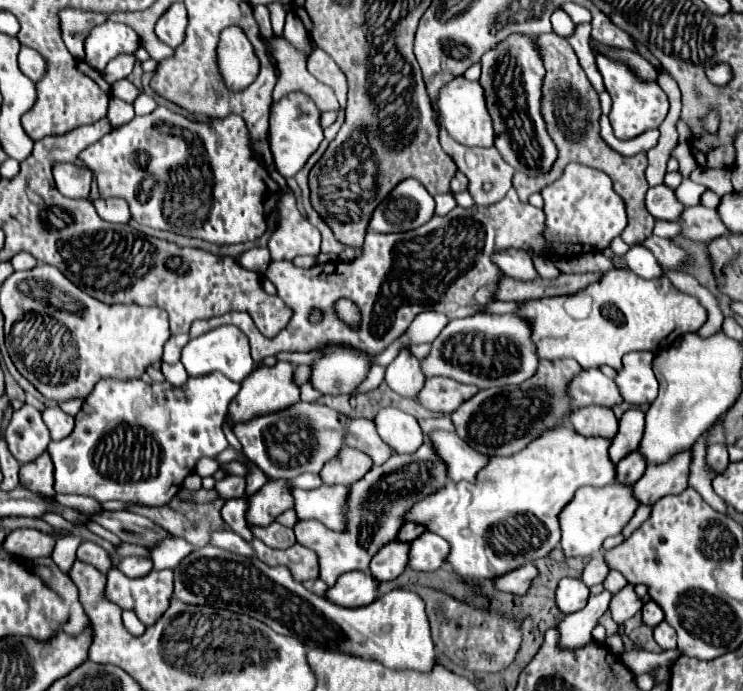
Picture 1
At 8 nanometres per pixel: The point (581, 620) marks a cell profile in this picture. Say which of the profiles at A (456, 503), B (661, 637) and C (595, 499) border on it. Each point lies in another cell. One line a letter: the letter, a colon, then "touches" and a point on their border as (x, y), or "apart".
A: apart
B: apart
C: apart

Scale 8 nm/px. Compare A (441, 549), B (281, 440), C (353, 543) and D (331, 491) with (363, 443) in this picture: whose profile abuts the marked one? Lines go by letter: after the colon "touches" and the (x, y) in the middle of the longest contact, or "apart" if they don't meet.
A: apart
B: touches (346, 432)
C: touches (385, 461)
D: apart

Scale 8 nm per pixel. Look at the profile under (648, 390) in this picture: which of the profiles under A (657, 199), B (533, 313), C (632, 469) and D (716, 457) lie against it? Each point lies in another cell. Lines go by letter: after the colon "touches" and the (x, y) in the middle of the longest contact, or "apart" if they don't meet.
A: apart
B: touches (633, 351)
C: apart
D: apart

